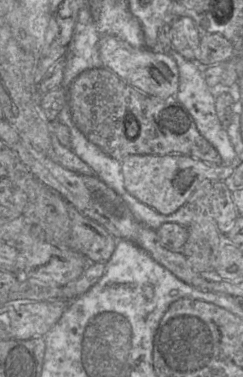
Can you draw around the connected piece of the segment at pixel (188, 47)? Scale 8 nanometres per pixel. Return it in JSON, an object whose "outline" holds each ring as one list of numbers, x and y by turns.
{"outline":[[190,17,171,19,172,48,189,61,198,56,201,33]]}

